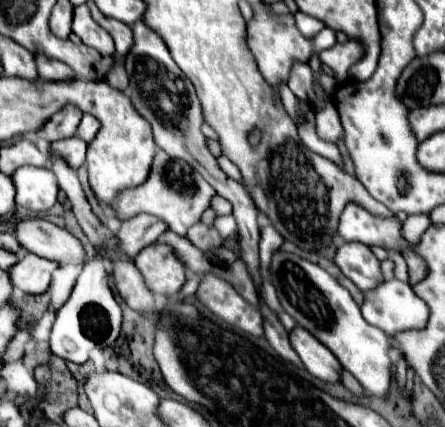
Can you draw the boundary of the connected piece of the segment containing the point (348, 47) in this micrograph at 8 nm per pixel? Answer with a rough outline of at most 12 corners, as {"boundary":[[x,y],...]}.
{"boundary":[[353,40],[323,50],[319,60],[333,70],[339,84],[349,66],[359,60],[359,44]]}

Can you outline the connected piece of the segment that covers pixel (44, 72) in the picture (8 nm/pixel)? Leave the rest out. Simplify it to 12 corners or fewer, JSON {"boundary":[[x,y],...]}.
{"boundary":[[37,56],[41,78],[65,82],[77,78],[69,66]]}

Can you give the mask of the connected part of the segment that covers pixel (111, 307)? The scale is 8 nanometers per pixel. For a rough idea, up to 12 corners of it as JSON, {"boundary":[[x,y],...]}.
{"boundary":[[99,254],[83,266],[49,340],[87,362],[117,340],[121,308]]}

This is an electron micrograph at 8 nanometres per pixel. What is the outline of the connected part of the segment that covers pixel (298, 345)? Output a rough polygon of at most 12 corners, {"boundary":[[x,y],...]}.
{"boundary":[[301,326],[289,332],[305,370],[339,382],[339,360]]}

